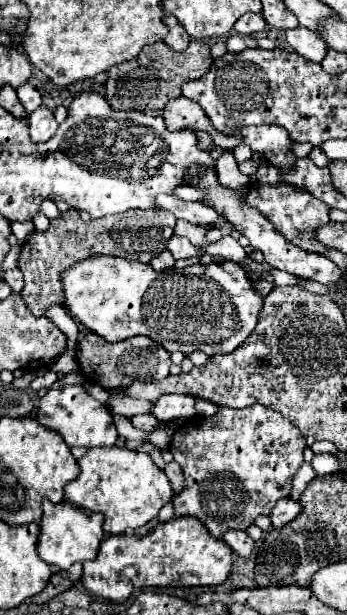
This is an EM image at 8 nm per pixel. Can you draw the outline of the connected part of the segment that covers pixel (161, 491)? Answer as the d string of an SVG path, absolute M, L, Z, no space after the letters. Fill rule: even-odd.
M124 447L88 449L86 455L78 459L78 465L80 475L66 485L64 499L84 511L102 513L106 519L104 531L108 535L126 533L128 529L146 525L158 515L162 505L166 505L174 497L168 477L154 465L152 457L146 453L130 451Z

